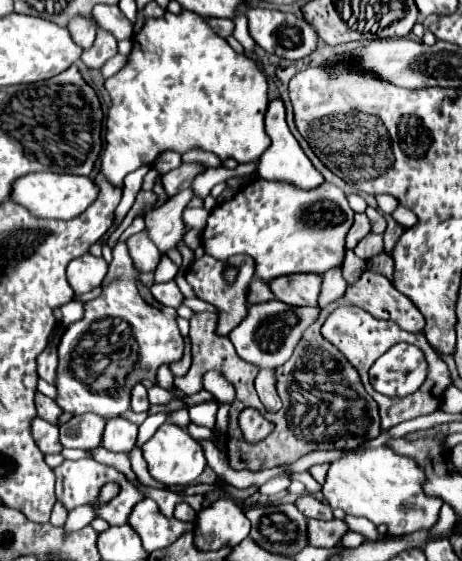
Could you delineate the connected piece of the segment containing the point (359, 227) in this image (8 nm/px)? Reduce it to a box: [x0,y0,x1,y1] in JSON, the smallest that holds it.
[347,212,371,248]

